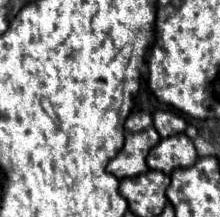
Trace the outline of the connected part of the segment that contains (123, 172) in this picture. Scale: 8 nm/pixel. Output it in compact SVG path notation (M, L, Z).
M132 113L124 125L124 147L110 159L108 171L118 179L136 177L148 171L146 155L160 141L160 135L148 113Z

